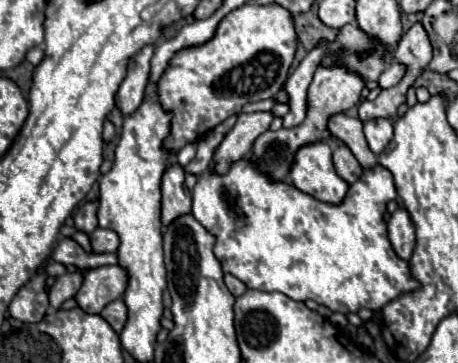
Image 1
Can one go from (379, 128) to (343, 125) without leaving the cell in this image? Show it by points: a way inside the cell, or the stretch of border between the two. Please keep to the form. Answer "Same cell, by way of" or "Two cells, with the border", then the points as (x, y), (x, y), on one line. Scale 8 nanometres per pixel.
Two cells, with the border (363, 122), (363, 132), (366, 136), (366, 141), (368, 142), (370, 151), (372, 151), (372, 153), (375, 153), (377, 156)

